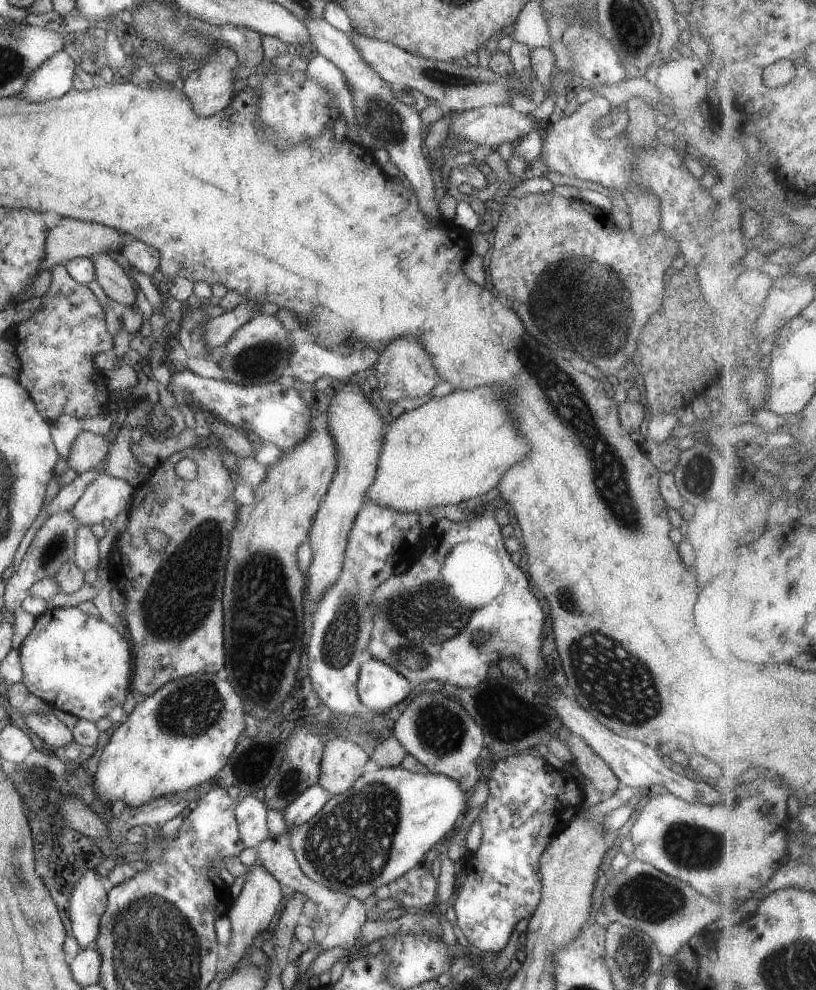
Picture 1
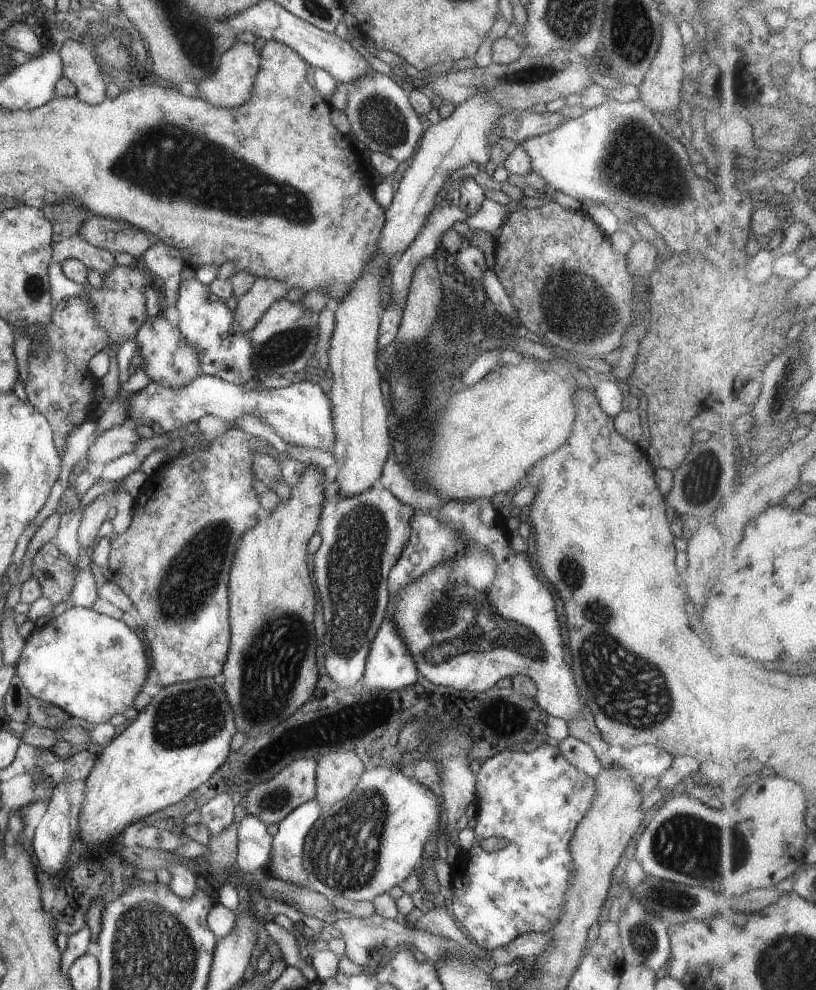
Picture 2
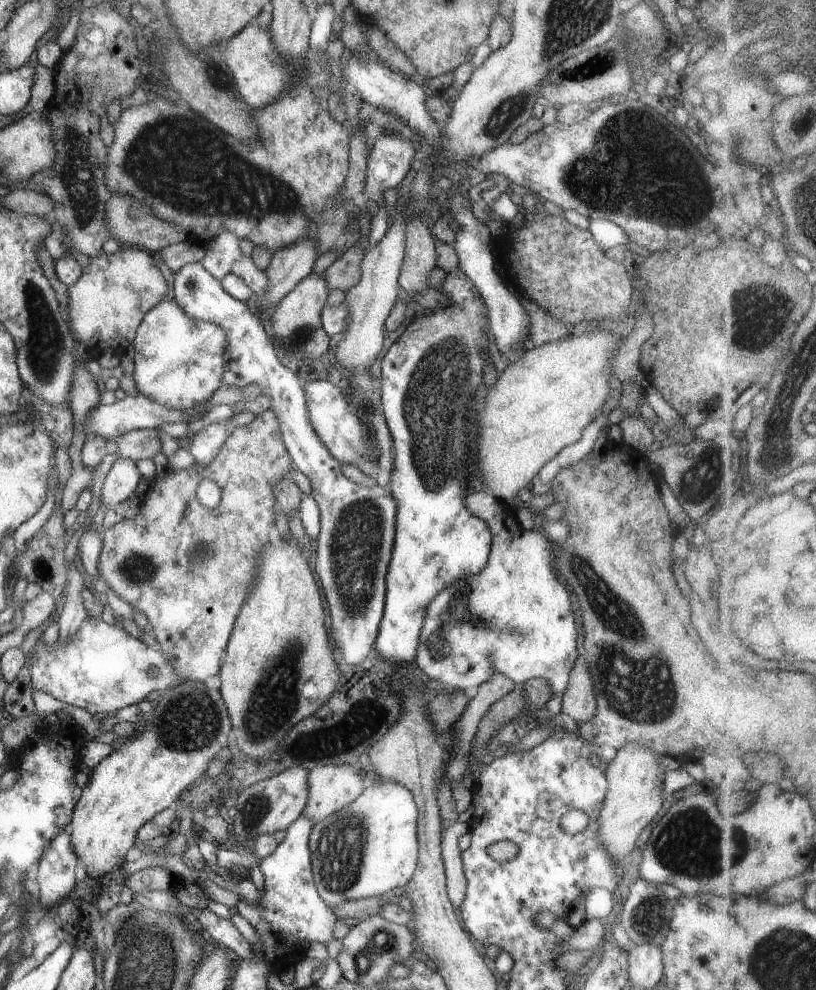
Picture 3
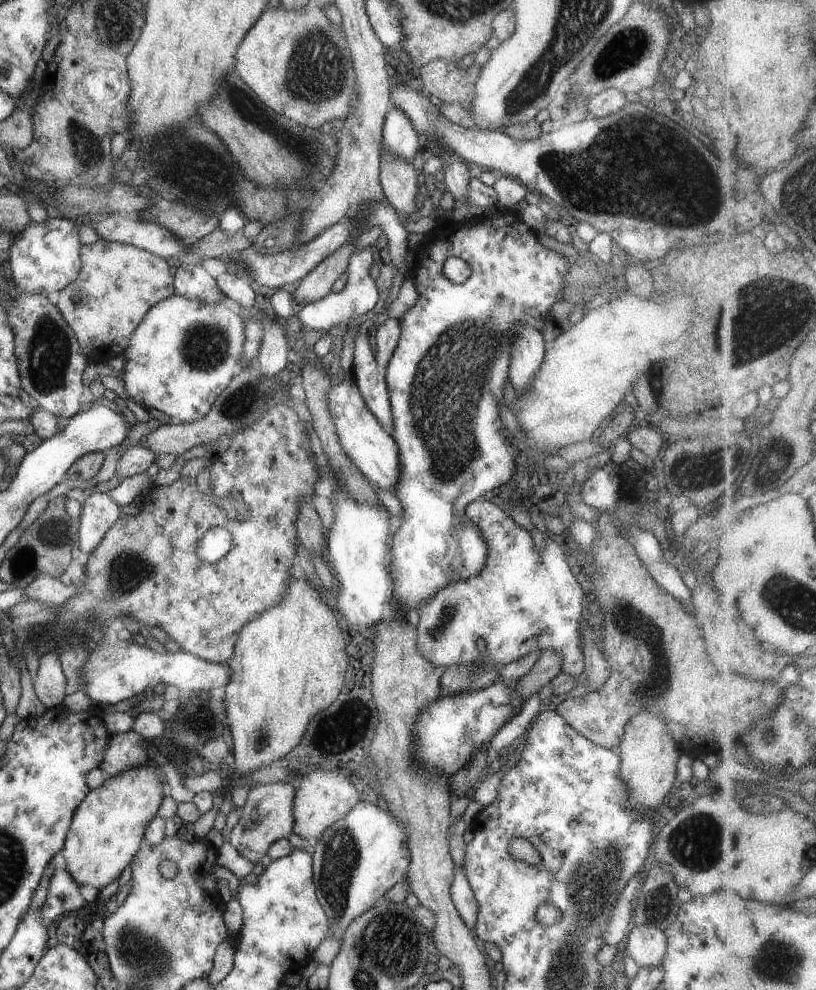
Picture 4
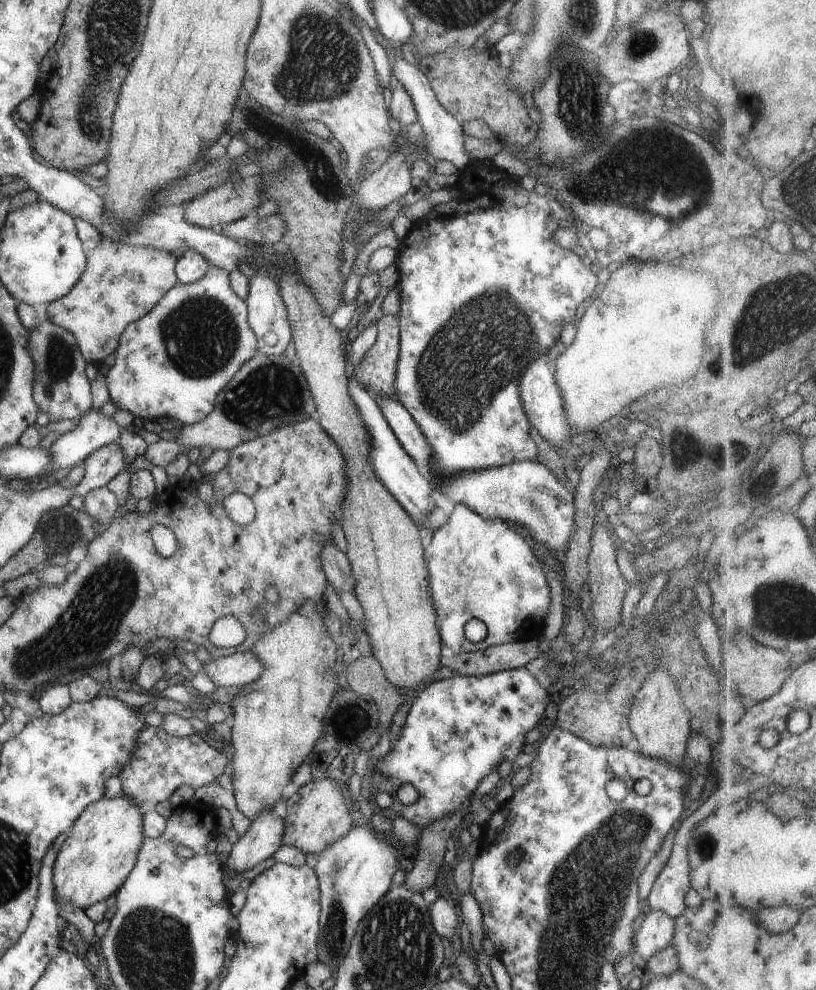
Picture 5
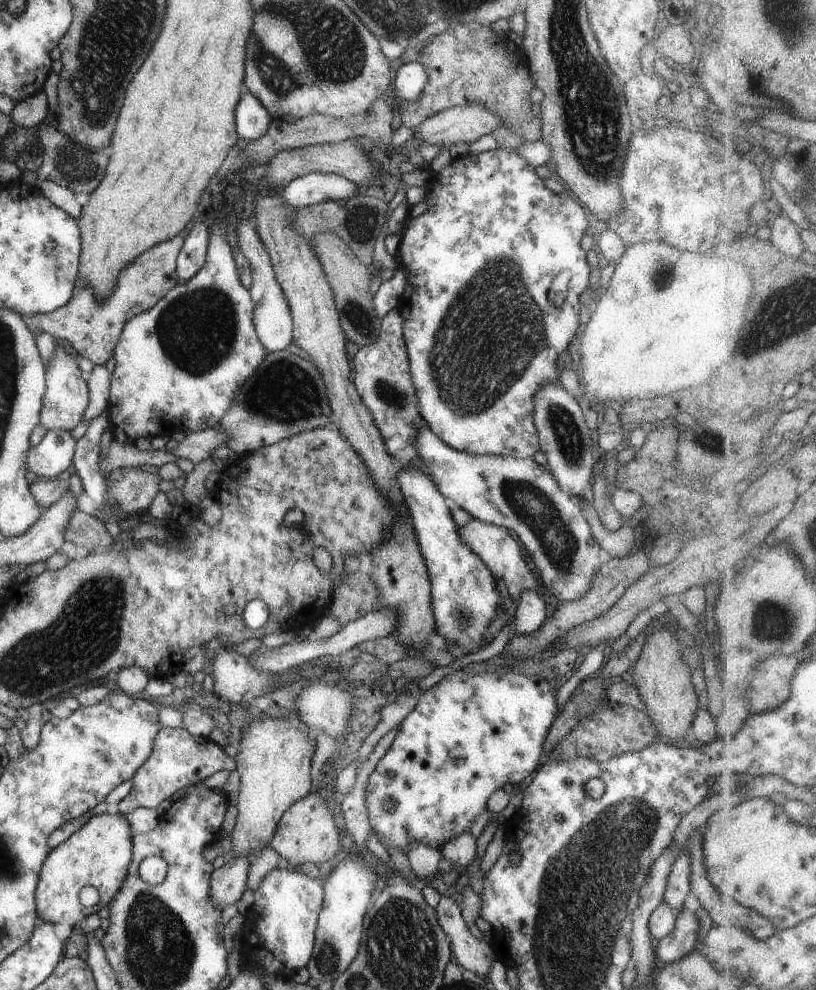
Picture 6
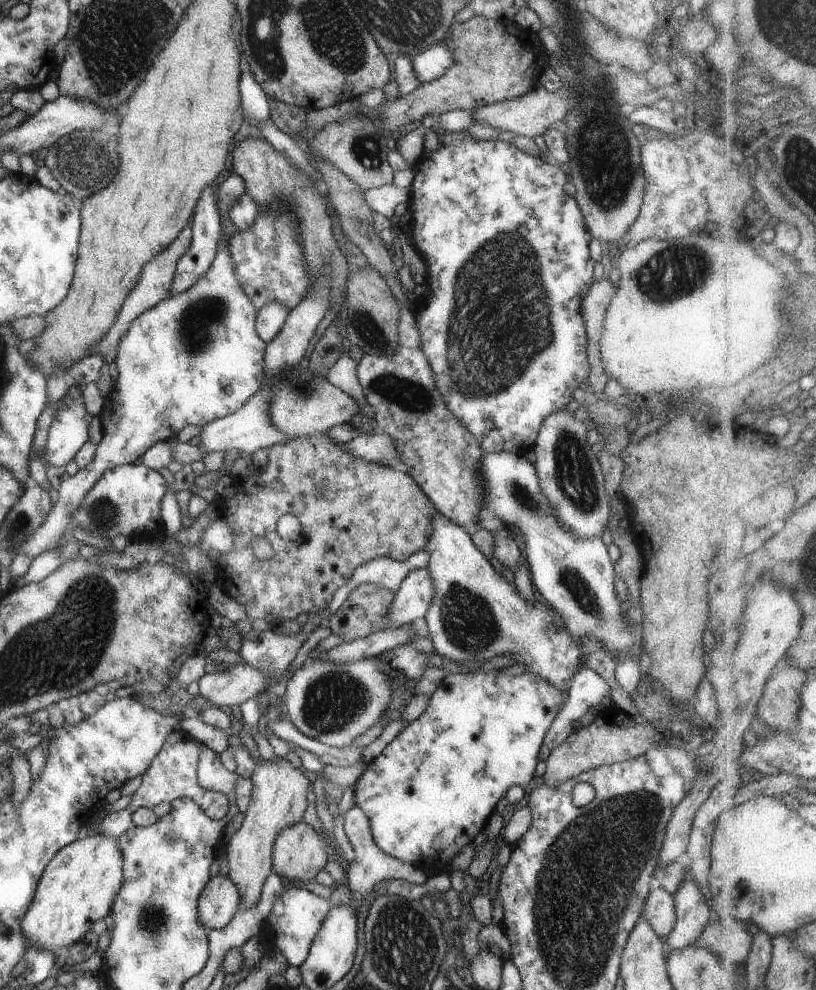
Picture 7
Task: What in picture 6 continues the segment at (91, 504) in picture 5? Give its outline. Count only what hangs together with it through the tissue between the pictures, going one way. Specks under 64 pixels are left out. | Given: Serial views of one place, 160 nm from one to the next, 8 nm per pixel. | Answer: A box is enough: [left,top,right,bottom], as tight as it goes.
[72,410,108,509]

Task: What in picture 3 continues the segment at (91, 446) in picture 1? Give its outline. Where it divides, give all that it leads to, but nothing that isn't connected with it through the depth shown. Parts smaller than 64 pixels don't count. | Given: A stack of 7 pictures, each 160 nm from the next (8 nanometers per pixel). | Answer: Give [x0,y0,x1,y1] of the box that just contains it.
[114,430,161,460]

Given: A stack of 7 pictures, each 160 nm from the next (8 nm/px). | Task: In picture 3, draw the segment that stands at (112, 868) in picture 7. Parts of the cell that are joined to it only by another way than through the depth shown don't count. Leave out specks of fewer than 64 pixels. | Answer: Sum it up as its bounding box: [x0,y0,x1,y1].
[69,681,231,877]

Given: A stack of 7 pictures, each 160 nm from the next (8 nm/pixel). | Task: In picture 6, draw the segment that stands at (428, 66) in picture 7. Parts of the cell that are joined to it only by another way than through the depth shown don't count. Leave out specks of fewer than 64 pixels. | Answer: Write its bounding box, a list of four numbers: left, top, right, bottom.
[391,60,427,102]

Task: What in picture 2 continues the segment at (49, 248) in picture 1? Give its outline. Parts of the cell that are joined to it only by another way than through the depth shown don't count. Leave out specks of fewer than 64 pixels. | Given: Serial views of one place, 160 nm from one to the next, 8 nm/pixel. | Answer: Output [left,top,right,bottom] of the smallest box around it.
[78,215,155,261]

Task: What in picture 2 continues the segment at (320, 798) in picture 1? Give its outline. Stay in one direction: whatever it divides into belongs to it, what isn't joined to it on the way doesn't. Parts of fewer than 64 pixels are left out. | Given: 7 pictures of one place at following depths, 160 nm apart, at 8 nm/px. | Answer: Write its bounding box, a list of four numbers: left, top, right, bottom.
[258,798,321,887]

